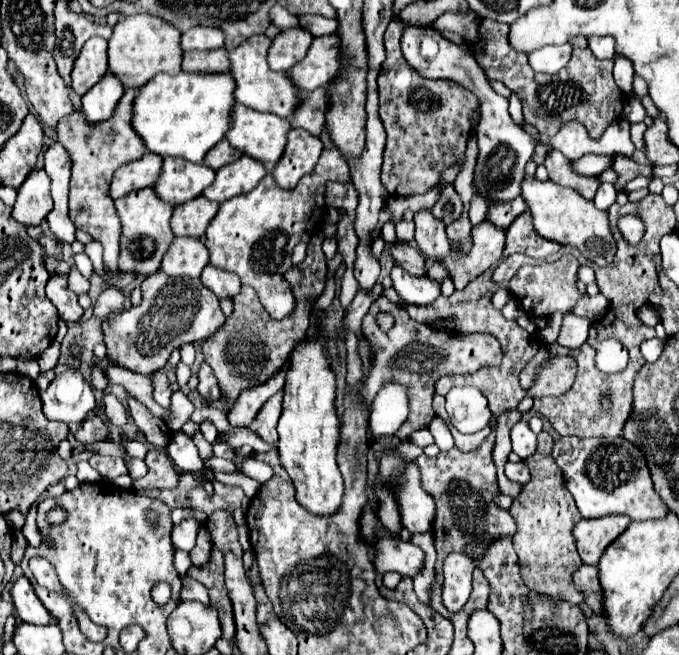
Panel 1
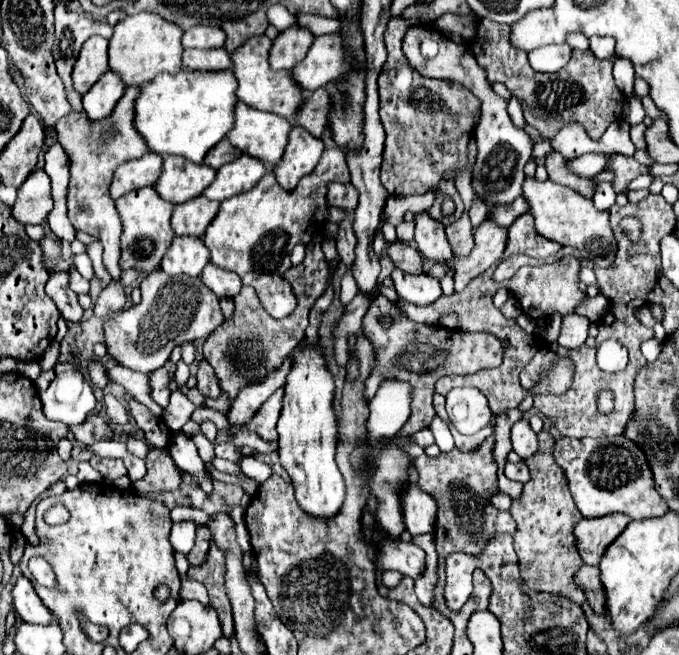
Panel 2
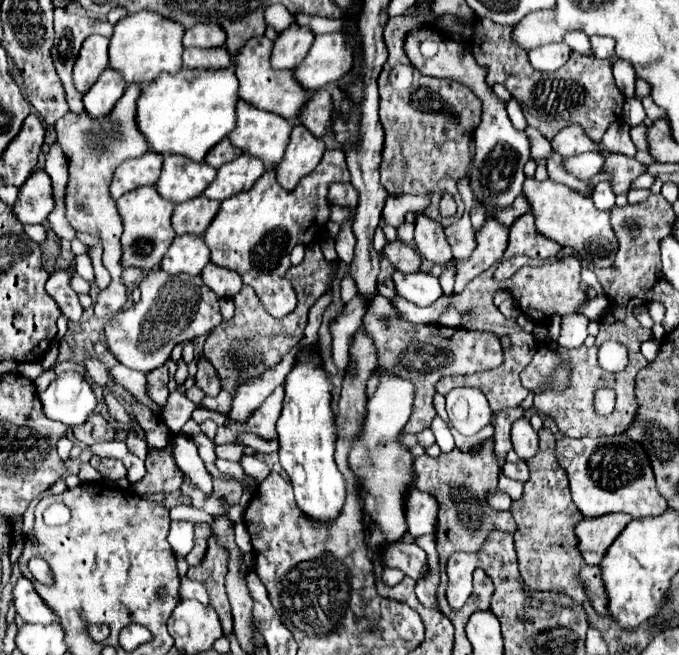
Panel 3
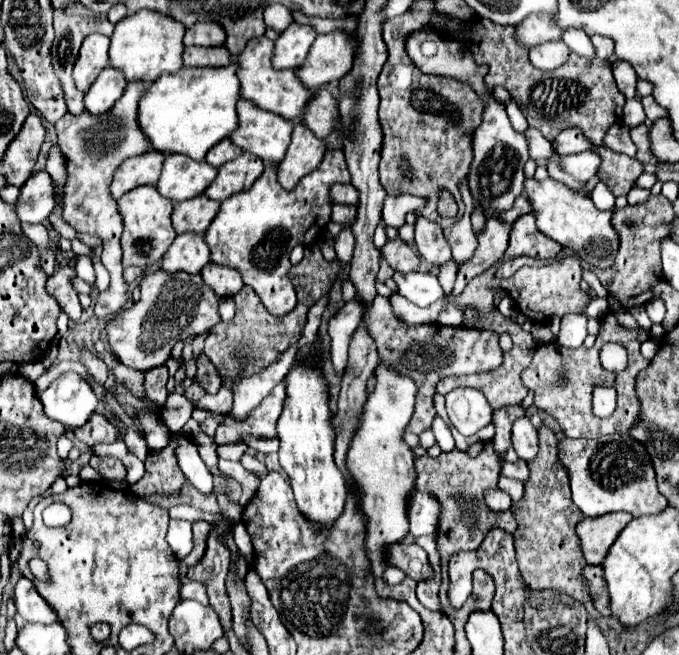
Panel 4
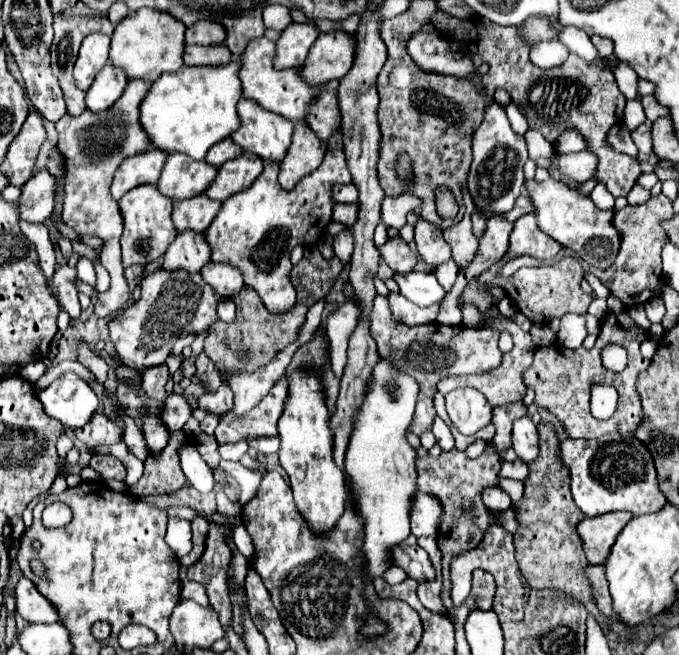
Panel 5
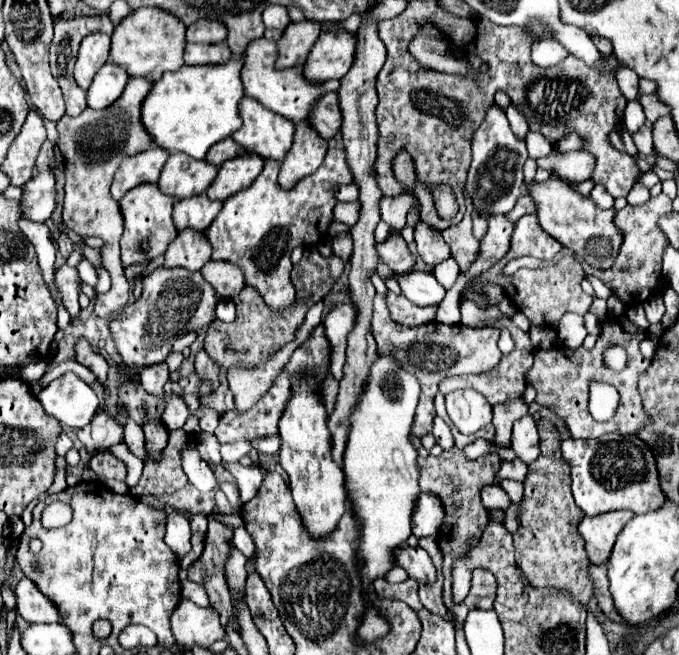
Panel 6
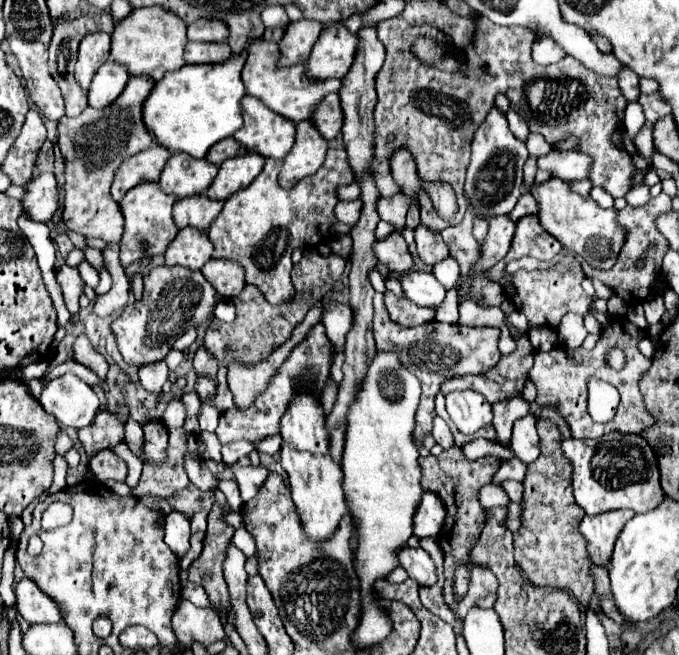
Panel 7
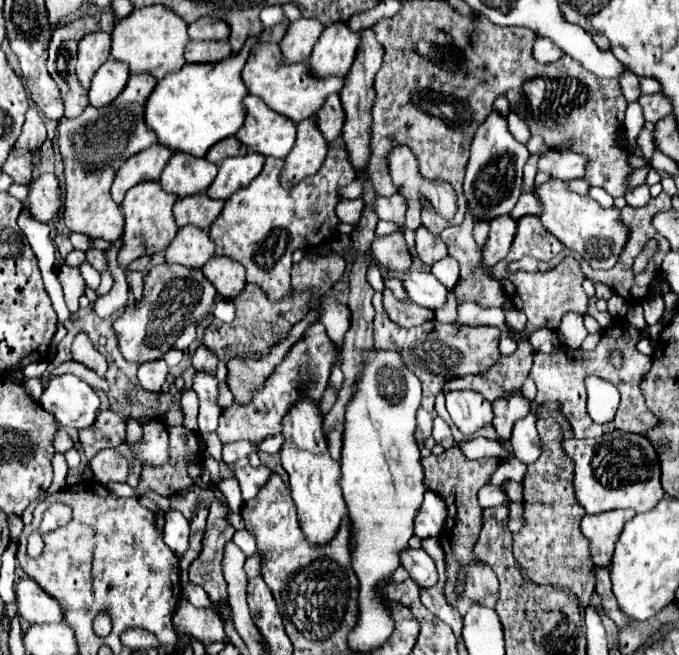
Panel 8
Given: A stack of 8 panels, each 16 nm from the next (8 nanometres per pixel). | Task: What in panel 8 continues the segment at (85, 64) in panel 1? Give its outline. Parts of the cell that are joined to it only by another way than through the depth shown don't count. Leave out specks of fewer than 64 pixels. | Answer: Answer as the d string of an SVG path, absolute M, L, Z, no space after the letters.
M92 32L80 40L76 74L84 88L90 88L90 80L96 74L96 70L110 58L108 44L110 44L110 34L106 32Z

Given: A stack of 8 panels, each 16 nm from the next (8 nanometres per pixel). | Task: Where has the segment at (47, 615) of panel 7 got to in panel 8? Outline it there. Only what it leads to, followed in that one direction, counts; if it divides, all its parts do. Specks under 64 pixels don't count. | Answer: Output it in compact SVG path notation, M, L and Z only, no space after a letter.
M26 578L16 588L18 598L18 614L22 614L32 624L44 624L44 622L62 622L64 612L62 606L48 596L34 580Z

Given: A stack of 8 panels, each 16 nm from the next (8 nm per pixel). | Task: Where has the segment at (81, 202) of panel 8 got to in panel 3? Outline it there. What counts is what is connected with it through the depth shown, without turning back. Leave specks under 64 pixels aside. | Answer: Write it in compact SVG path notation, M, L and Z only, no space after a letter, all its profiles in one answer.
M128 84L124 96L116 102L112 112L102 118L92 118L88 112L68 114L56 122L58 144L68 158L68 184L66 184L66 218L76 232L86 232L98 236L104 246L102 262L112 276L110 286L98 294L94 312L98 318L112 316L120 312L128 300L126 284L122 280L122 264L120 264L120 236L122 236L122 220L116 208L114 198L110 196L110 182L114 170L128 158L142 156L148 152L148 142L144 134L136 126L136 100L142 96L142 84Z

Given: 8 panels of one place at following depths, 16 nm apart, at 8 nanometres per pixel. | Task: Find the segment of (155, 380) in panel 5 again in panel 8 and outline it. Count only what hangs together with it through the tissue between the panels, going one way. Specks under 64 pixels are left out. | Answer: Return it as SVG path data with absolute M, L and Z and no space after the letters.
M150 360L148 364L138 364L138 382L148 392L160 392L162 384L166 382L168 366L160 360Z

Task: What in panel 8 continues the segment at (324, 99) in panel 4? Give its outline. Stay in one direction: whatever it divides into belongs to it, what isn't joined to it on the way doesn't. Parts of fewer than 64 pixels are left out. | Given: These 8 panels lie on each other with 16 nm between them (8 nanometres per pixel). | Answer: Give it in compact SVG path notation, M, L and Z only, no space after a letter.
M338 94L328 96L324 106L318 110L316 118L324 138L328 142L334 142L342 134L342 126L344 126L344 108L340 104L340 96Z

